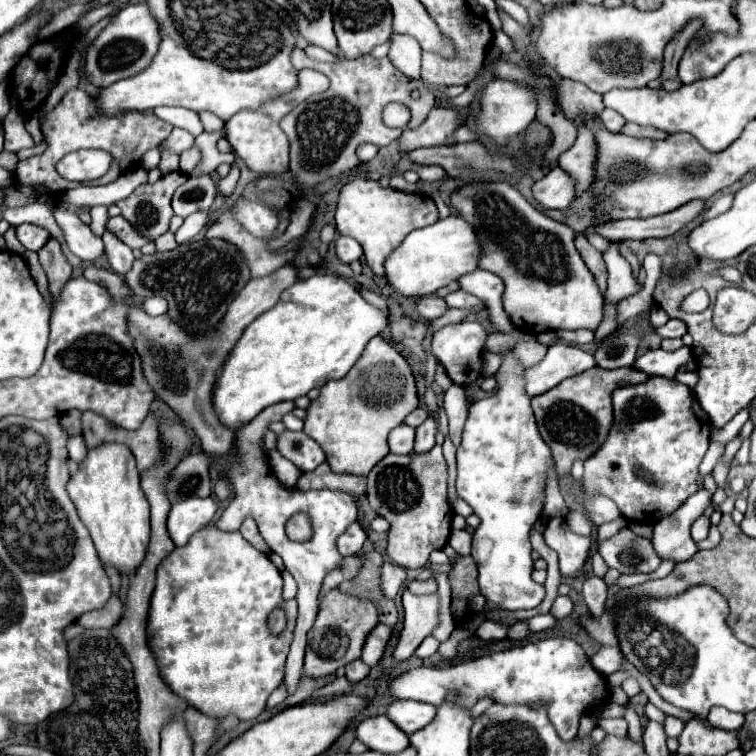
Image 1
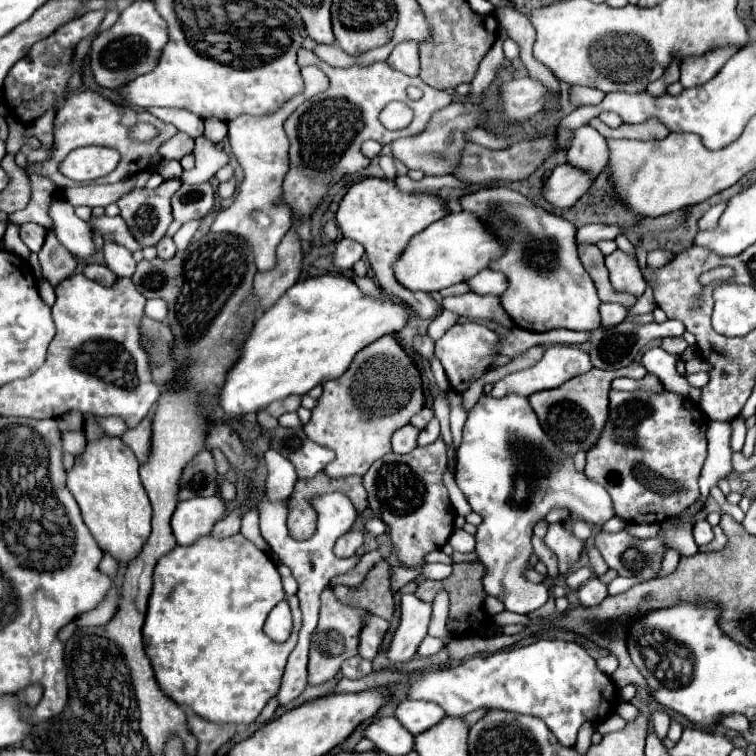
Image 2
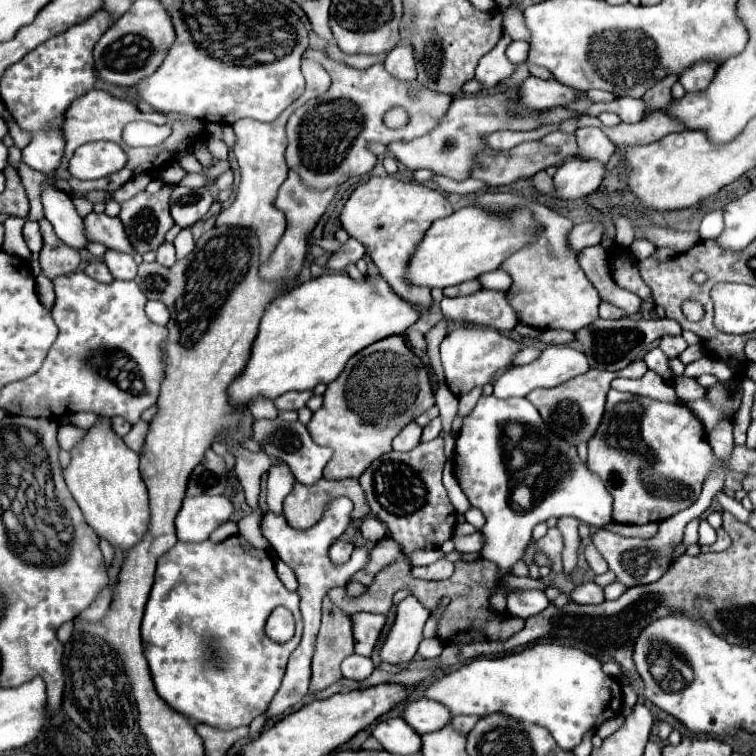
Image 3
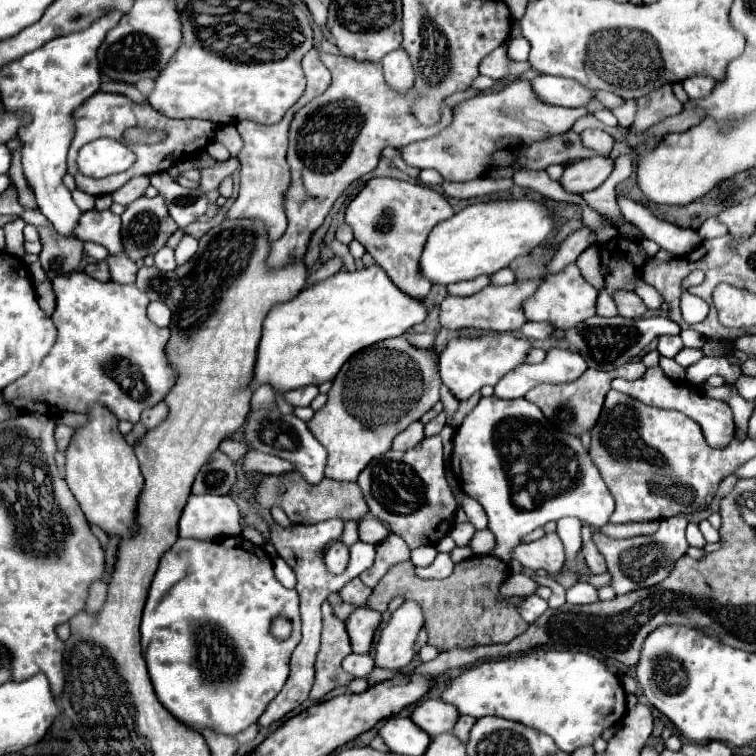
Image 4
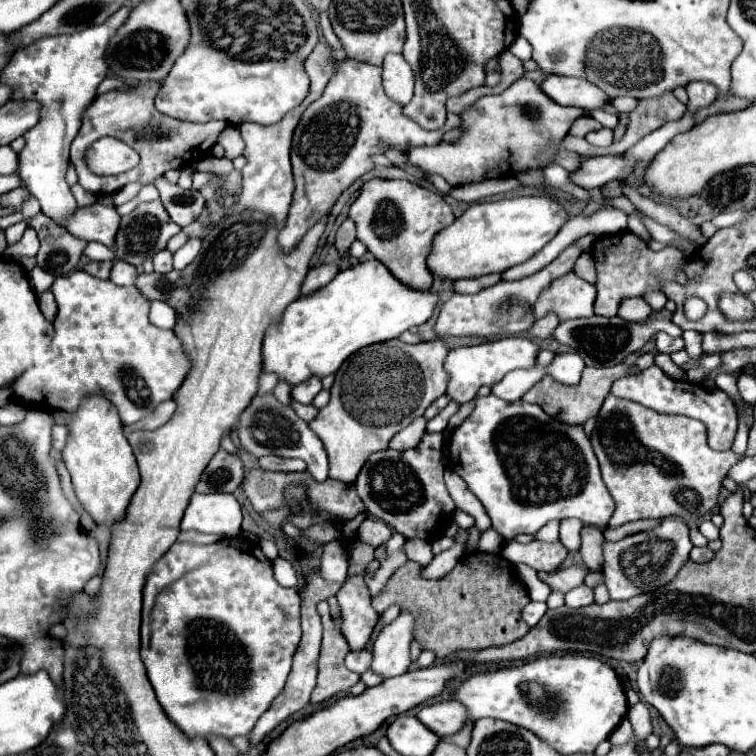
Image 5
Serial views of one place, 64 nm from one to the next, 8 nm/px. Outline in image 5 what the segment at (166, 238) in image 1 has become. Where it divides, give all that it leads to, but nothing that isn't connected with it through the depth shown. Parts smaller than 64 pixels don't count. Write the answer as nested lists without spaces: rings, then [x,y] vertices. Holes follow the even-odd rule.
[[[162,250],[154,256],[154,270],[158,274],[168,274],[172,270],[172,252]]]

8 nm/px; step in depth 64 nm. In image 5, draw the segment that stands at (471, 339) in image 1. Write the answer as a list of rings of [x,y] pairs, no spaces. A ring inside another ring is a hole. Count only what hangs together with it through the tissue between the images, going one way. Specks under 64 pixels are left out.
[[[504,336],[500,340],[470,346],[470,348],[454,348],[446,358],[446,372],[450,374],[448,396],[460,404],[470,402],[480,386],[492,386],[512,370],[532,368],[536,364],[538,352],[540,352],[538,344],[532,338],[524,338],[524,336]]]

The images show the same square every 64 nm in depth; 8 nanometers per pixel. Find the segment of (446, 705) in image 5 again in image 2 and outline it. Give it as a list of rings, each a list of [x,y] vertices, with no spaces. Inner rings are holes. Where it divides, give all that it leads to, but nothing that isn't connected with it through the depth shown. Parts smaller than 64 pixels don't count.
[[[404,700],[398,710],[396,710],[396,718],[404,724],[404,728],[408,728],[414,736],[420,732],[430,730],[432,726],[436,726],[442,718],[446,716],[446,712],[434,704],[434,702],[422,702],[422,700]]]

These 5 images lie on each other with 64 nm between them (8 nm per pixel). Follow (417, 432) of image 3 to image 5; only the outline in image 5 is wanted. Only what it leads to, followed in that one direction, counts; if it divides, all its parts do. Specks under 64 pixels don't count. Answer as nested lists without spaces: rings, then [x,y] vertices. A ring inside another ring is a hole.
[[[416,418],[412,420],[402,432],[398,432],[392,440],[390,440],[390,446],[394,450],[408,450],[408,448],[414,448],[418,442],[420,442],[420,436],[424,434],[426,430],[426,420],[424,418]]]

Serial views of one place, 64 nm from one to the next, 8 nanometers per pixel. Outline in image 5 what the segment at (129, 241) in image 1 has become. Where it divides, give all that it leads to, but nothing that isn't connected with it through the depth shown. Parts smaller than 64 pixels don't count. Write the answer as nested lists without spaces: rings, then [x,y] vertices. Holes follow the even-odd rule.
[[[100,202],[78,208],[72,216],[64,220],[64,228],[74,236],[86,242],[92,242],[92,240],[102,242],[108,248],[112,248],[114,244],[118,224],[120,224],[120,214],[116,212],[116,208]]]

